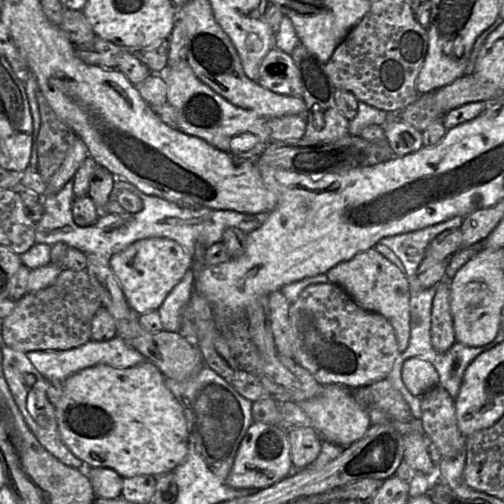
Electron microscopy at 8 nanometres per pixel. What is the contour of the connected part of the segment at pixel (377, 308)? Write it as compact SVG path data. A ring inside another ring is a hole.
M372 247L338 263L325 274L331 283L342 287L359 307L383 315L394 328L400 352L406 349L410 338L412 292L404 271Z

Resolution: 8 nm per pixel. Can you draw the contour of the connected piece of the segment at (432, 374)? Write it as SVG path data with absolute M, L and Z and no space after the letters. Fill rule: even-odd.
M414 357L404 362L402 380L413 395L423 395L439 384L439 375L430 362Z

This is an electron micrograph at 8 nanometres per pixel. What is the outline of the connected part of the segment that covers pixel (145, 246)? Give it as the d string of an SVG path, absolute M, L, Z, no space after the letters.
M152 237L129 245L113 255L109 263L129 306L141 315L160 308L185 273L192 269L193 257L174 240Z

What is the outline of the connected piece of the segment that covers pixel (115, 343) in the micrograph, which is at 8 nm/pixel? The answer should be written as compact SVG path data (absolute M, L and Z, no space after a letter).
M118 335L108 341L89 340L87 343L69 350L30 351L26 355L45 379L58 379L62 382L83 369L99 364L123 369L147 361L144 355Z

